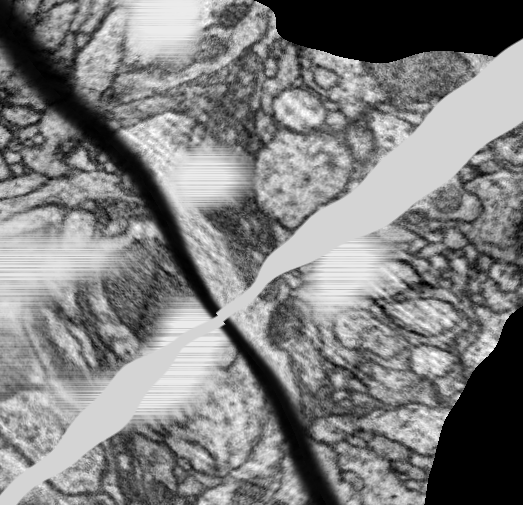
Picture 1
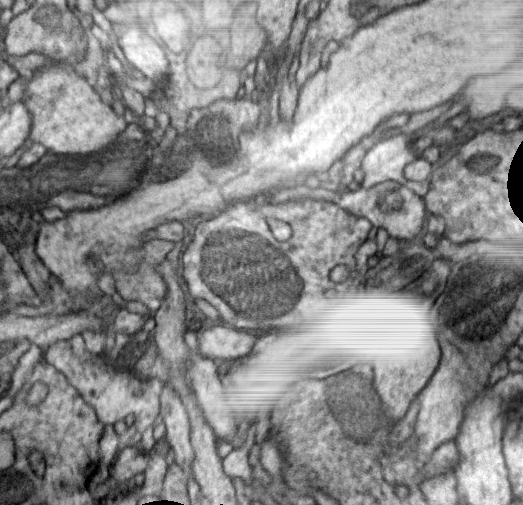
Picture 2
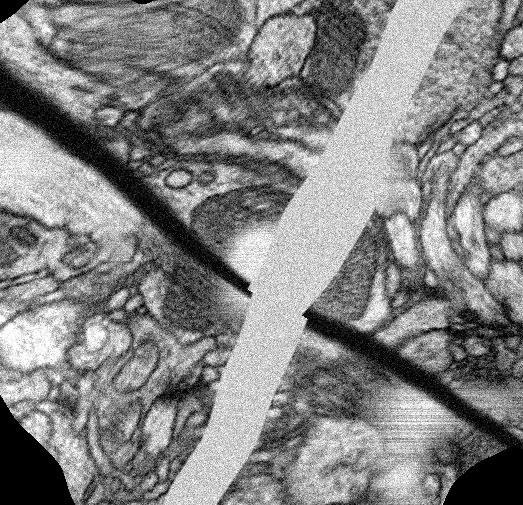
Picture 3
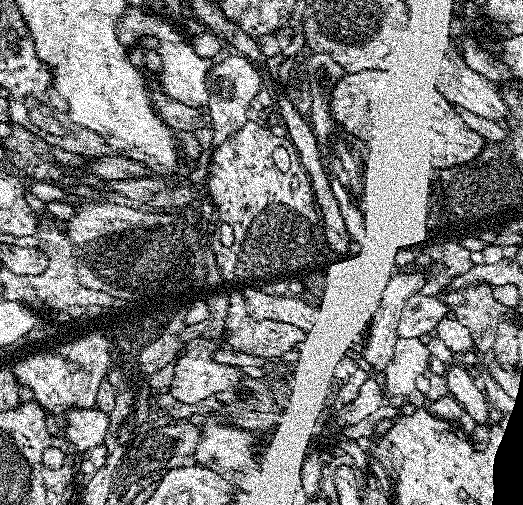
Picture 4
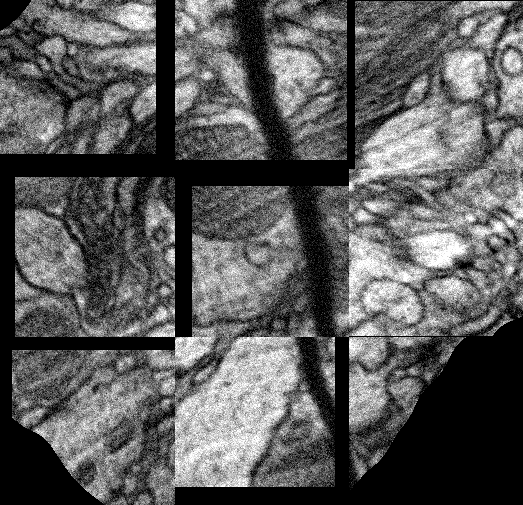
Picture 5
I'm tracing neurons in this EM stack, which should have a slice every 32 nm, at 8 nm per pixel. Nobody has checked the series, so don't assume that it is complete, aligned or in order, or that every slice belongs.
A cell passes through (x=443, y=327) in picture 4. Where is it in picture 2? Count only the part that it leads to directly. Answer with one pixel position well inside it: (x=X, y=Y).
(x=154, y=477)

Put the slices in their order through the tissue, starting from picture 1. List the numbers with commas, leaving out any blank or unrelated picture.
1, 2, 5, 3, 4

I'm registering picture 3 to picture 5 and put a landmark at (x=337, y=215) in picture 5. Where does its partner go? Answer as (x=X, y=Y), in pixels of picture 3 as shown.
(x=293, y=375)

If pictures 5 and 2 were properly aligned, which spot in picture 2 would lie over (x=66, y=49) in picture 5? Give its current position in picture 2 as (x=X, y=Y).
(x=229, y=455)

